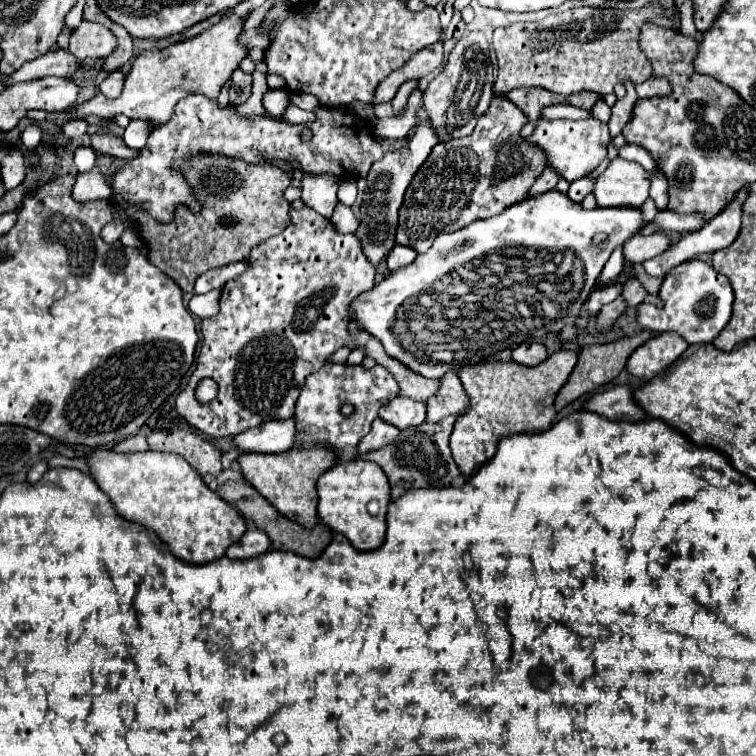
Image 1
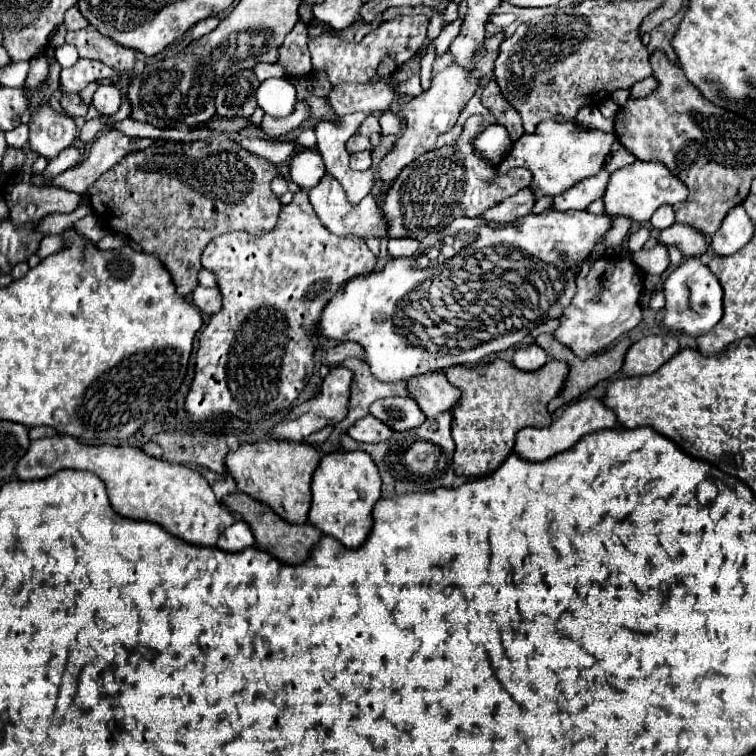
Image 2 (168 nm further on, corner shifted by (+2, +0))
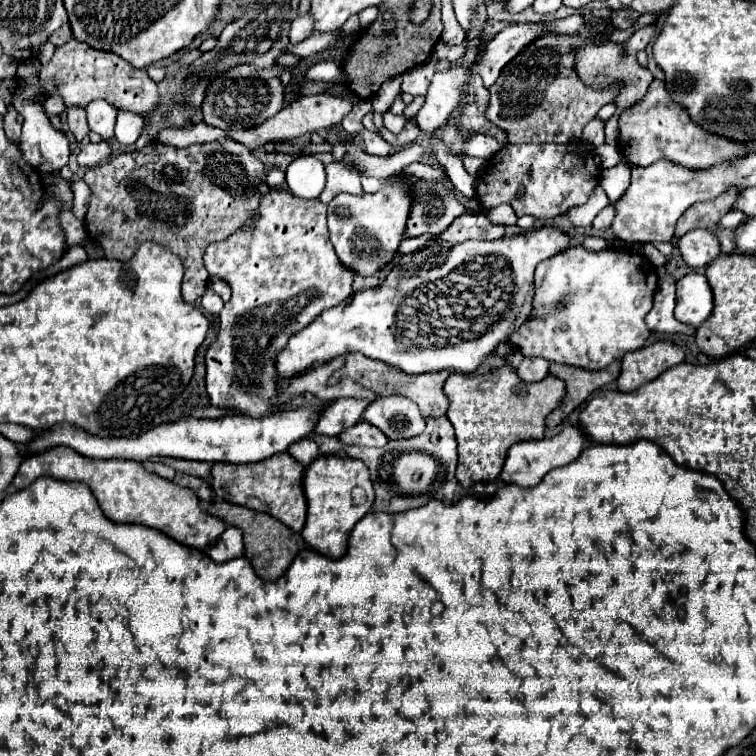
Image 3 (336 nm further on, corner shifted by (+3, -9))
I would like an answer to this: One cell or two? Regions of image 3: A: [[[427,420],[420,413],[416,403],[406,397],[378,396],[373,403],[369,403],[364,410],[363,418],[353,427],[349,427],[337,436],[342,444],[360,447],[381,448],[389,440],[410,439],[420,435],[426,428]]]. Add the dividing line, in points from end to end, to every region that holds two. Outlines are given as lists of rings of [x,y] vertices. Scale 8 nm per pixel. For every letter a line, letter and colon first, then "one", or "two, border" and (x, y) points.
A: two, border (362, 419), (373, 424), (388, 440)

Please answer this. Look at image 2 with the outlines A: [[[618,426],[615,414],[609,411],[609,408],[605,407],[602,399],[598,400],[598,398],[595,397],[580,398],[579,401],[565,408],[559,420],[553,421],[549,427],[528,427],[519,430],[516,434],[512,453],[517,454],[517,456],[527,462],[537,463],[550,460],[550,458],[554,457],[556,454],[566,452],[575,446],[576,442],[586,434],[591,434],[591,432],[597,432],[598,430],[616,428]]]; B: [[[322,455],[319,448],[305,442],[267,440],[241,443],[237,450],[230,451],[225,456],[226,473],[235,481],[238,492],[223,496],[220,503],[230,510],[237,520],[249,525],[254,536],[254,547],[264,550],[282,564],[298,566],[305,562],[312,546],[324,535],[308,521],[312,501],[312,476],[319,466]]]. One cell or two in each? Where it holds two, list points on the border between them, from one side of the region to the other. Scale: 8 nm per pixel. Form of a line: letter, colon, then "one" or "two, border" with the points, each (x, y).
A: one
B: two, border (238, 491), (240, 490), (262, 501), (290, 523), (298, 524), (308, 521)

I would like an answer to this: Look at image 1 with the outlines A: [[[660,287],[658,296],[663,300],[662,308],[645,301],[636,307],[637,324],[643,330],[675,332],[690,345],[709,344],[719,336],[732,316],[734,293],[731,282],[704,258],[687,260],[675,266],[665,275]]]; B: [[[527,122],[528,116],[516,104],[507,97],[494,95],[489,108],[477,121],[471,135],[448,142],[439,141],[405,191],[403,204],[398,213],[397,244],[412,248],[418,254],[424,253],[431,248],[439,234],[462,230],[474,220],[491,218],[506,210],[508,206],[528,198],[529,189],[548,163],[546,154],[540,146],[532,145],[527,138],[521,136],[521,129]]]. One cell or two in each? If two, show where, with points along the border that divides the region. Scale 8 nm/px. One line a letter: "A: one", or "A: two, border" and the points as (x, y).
A: one
B: one

